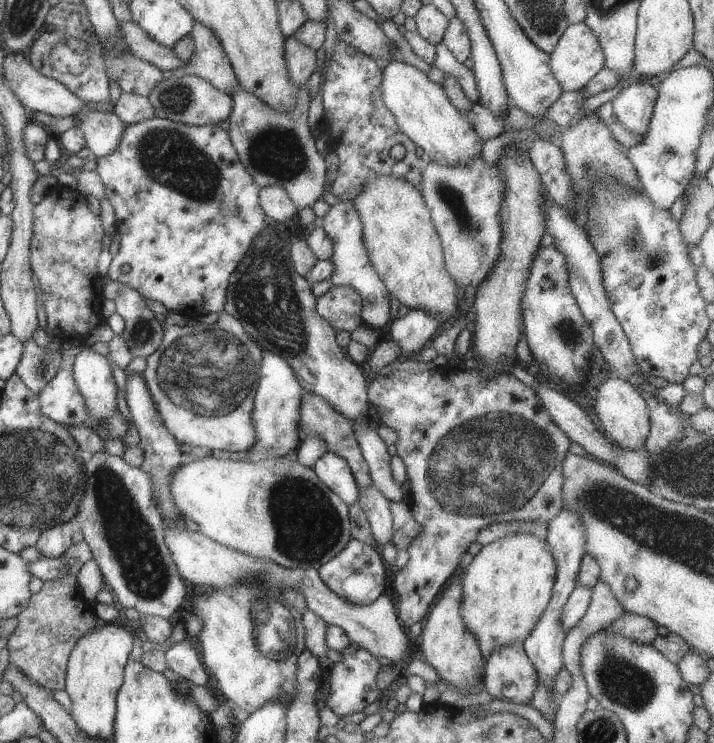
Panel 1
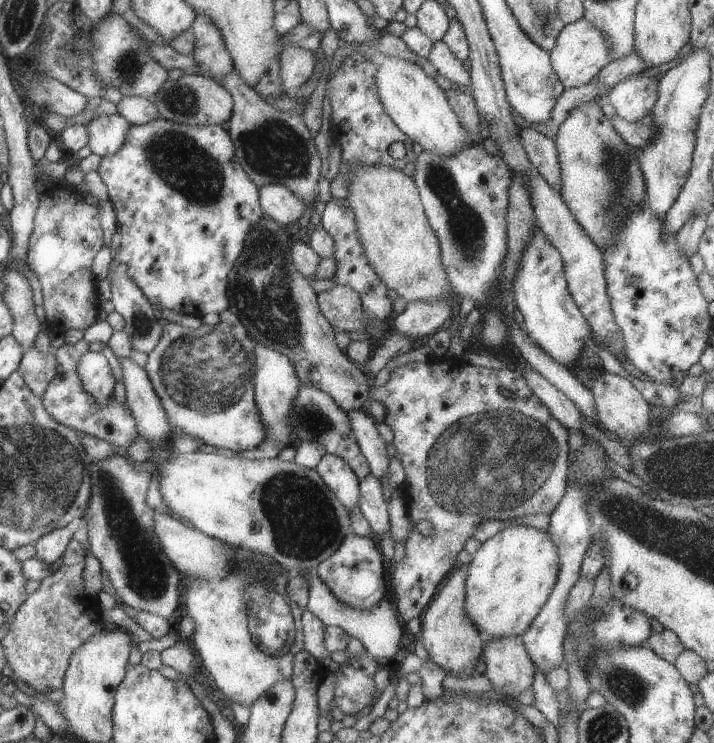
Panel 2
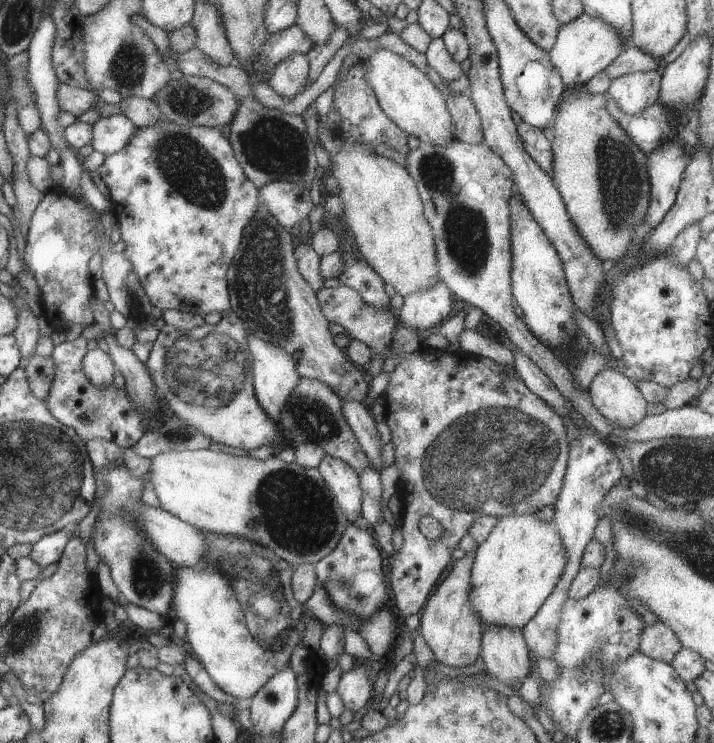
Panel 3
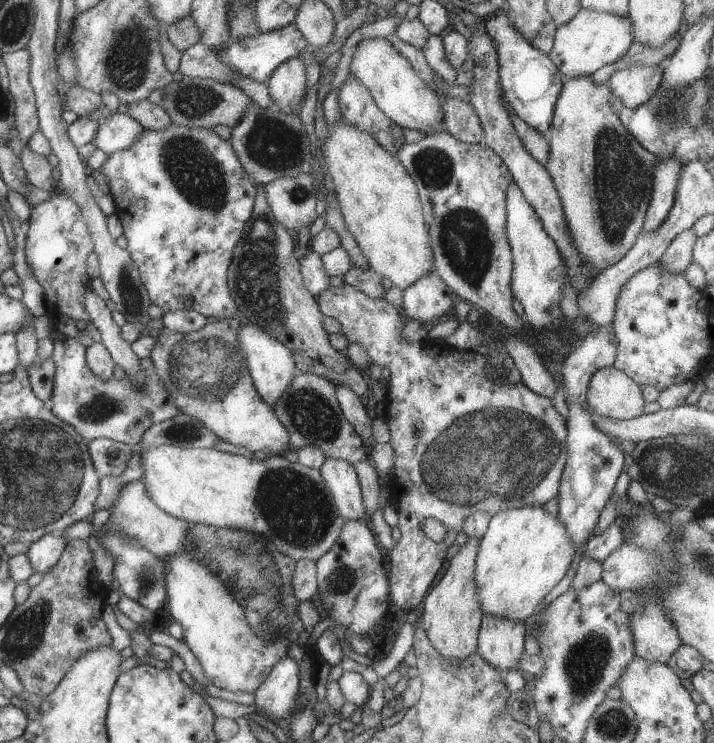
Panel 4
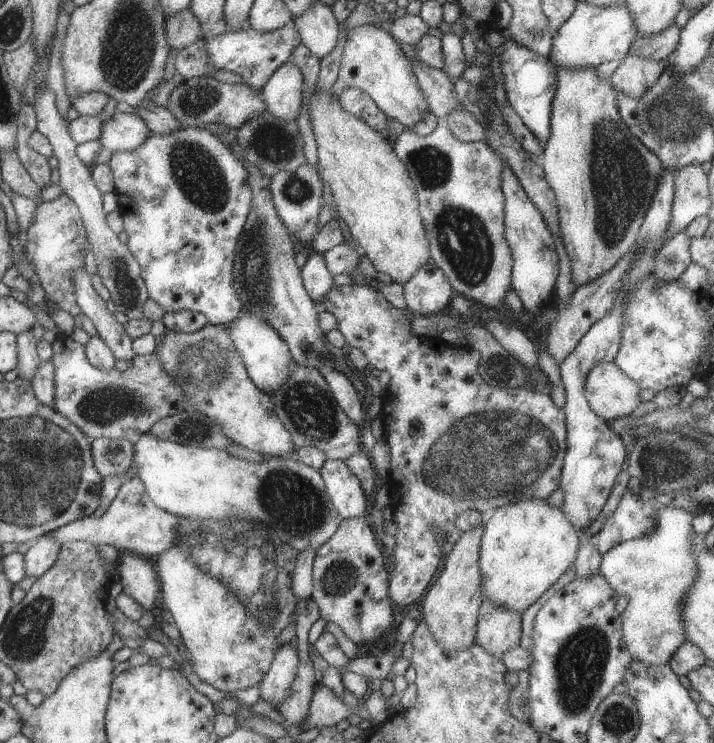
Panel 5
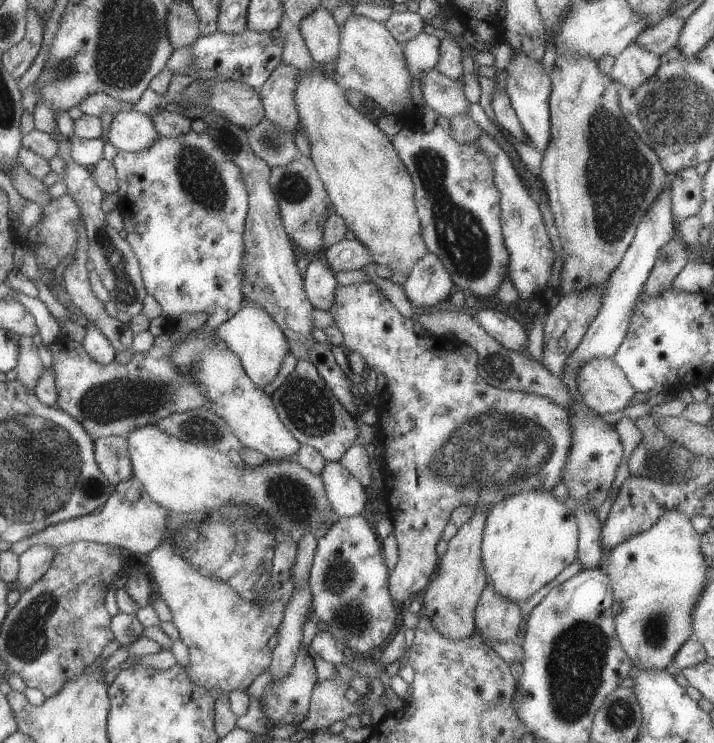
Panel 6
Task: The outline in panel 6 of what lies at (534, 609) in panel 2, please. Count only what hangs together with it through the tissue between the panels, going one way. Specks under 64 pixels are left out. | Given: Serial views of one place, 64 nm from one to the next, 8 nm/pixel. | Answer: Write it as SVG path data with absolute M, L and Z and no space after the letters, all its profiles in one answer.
M552 489L524 490L510 496L504 496L504 500L496 502L489 508L482 542L482 562L487 584L492 584L496 594L518 602L520 605L528 600L532 594L536 594L540 588L552 582L556 576L576 560L579 548L579 530L576 516L570 503L560 502L552 496Z

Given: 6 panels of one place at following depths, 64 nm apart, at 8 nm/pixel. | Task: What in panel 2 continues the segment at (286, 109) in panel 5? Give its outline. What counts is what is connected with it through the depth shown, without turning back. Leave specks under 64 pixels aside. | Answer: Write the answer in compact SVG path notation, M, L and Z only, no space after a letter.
M286 45L280 53L284 94L294 96L315 72L317 58L314 51L298 45Z

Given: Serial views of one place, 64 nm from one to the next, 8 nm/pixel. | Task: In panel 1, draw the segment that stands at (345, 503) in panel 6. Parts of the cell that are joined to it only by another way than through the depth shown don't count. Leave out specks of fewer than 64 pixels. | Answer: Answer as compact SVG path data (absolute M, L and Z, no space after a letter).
M326 451L316 460L313 469L316 476L348 506L360 500L361 490L350 465L339 454Z

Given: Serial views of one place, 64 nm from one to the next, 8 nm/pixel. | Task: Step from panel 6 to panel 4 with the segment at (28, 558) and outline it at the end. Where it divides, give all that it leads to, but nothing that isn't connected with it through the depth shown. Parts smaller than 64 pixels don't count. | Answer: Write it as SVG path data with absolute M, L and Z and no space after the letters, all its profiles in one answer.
M48 533L33 542L26 555L35 572L44 572L52 568L64 552L67 541L62 534Z

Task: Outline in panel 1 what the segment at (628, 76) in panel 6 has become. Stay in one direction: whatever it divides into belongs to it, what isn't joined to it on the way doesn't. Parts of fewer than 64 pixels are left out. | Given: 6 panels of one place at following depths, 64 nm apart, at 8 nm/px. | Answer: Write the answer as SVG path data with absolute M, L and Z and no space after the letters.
M637 79L624 87L612 101L615 117L631 132L646 136L658 98L658 89L648 80Z

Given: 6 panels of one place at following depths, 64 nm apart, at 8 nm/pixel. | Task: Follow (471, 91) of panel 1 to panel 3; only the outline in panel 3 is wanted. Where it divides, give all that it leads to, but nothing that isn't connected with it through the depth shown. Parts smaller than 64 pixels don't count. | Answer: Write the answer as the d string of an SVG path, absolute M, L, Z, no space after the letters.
M442 37L431 39L425 57L433 72L440 74L444 82L449 83L464 76L464 70L460 67L460 63L456 62L455 58L449 53Z

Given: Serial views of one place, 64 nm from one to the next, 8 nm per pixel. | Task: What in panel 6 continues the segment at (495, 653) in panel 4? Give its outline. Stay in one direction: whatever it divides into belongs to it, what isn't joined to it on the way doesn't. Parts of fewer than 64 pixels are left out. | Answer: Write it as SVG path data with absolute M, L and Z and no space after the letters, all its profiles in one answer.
M487 584L482 590L474 614L476 632L480 632L484 640L517 641L517 634L522 624L520 604L496 594L492 584Z

